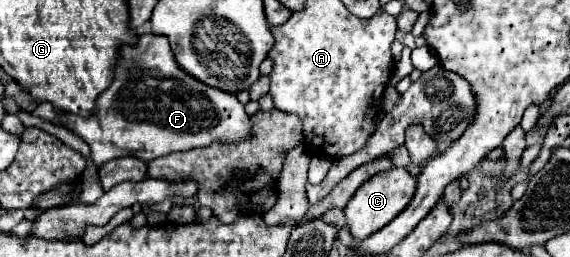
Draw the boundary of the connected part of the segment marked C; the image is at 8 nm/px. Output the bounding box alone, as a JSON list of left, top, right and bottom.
[345,168,415,240]

